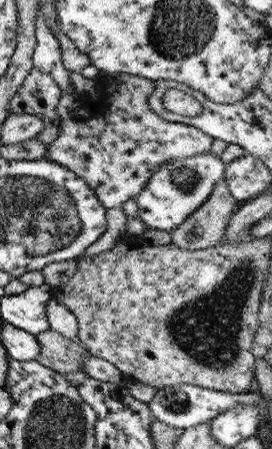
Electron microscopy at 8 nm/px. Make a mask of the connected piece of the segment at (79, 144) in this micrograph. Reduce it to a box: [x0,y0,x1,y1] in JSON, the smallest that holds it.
[44,73,212,207]

